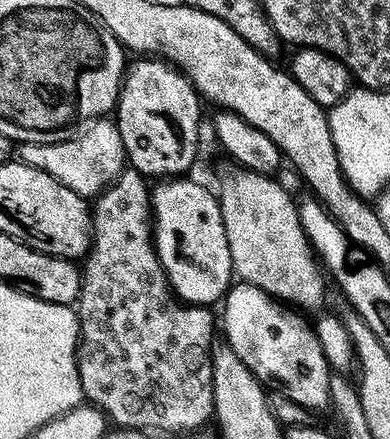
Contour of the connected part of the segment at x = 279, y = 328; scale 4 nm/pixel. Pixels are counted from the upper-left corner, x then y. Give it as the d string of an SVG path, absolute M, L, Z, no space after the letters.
M233 283L222 301L227 345L261 382L275 386L295 404L315 410L329 403L330 367L313 325L303 320L299 311L285 306L258 286Z

